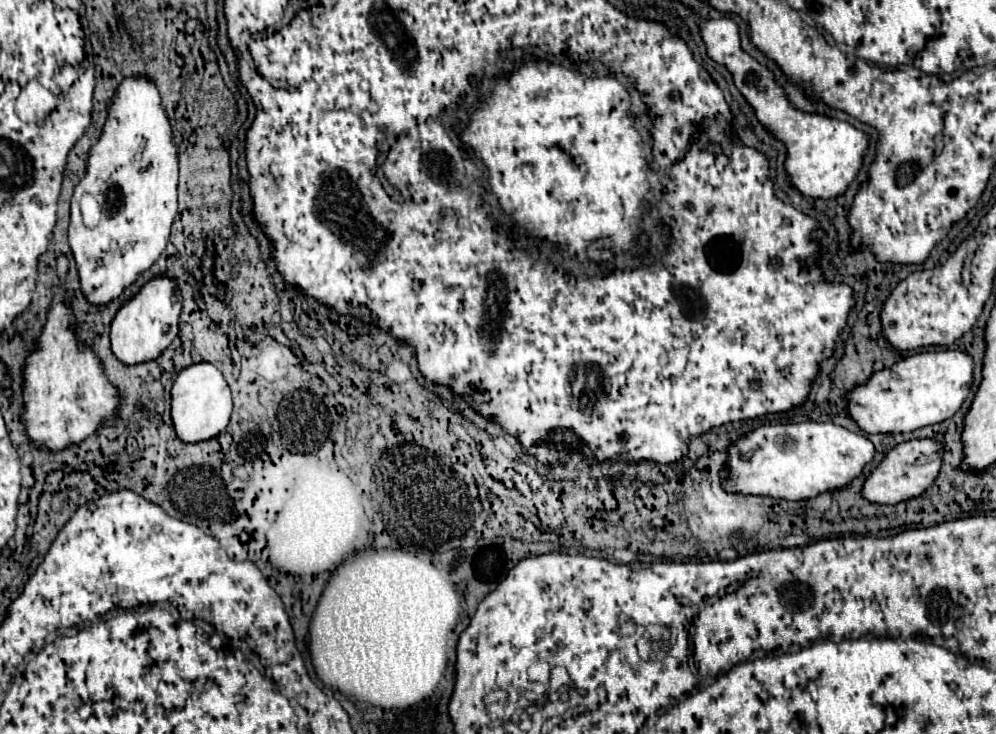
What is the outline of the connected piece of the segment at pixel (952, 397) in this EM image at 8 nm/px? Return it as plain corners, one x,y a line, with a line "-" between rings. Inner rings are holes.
947,349
947,351
909,355
903,361
895,363
893,367
873,373
867,383
855,385
853,389
849,389
845,393
847,415
853,417
859,429
865,433
891,433
891,435
909,433
925,425
935,425
953,417
959,411
965,397
969,395
971,379
973,379
973,359
963,351

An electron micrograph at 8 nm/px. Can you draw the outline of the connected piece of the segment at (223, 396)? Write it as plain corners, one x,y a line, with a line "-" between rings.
207,361
201,363
193,363
189,367
185,367
171,389
173,395
173,403
171,403
171,417
173,417
173,425
177,431
177,437
185,443
197,443
197,441
205,441
211,439
215,435
219,435
221,431
225,431
225,427
229,425
229,417
231,417
231,391
229,385
223,377
223,373

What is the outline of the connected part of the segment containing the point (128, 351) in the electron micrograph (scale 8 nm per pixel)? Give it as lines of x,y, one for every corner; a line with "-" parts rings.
157,275
147,281
137,295
133,295
115,315
111,323
111,349
119,361
125,365
135,365
143,361
157,359
163,349
179,333
179,315
183,309
183,299
177,289
177,279
169,275

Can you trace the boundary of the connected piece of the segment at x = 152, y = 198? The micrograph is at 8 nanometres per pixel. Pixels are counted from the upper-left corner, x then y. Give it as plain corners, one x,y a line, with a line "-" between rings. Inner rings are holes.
125,77
109,107
101,137
87,153
85,177
75,185
71,199
71,223
69,245
81,277
81,287
89,303
103,305
119,297
125,287
135,283
137,275
147,271
163,253
173,219
177,215
177,181
179,181
179,157
177,143
173,141
173,127
165,113
161,93
149,77
-
83,193
91,193
101,205
101,221
95,227
87,227
81,221
79,199

